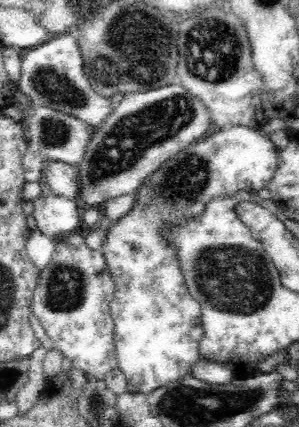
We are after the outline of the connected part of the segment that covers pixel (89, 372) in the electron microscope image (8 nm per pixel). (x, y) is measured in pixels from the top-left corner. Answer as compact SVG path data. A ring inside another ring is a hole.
M74 231L66 235L63 240L57 241L55 251L39 275L36 287L33 289L31 313L40 320L46 335L52 339L63 357L72 362L74 368L84 372L88 378L104 380L108 371L117 369L115 341L113 341L115 324L110 310L115 285L104 254L100 250L89 249L85 238Z

